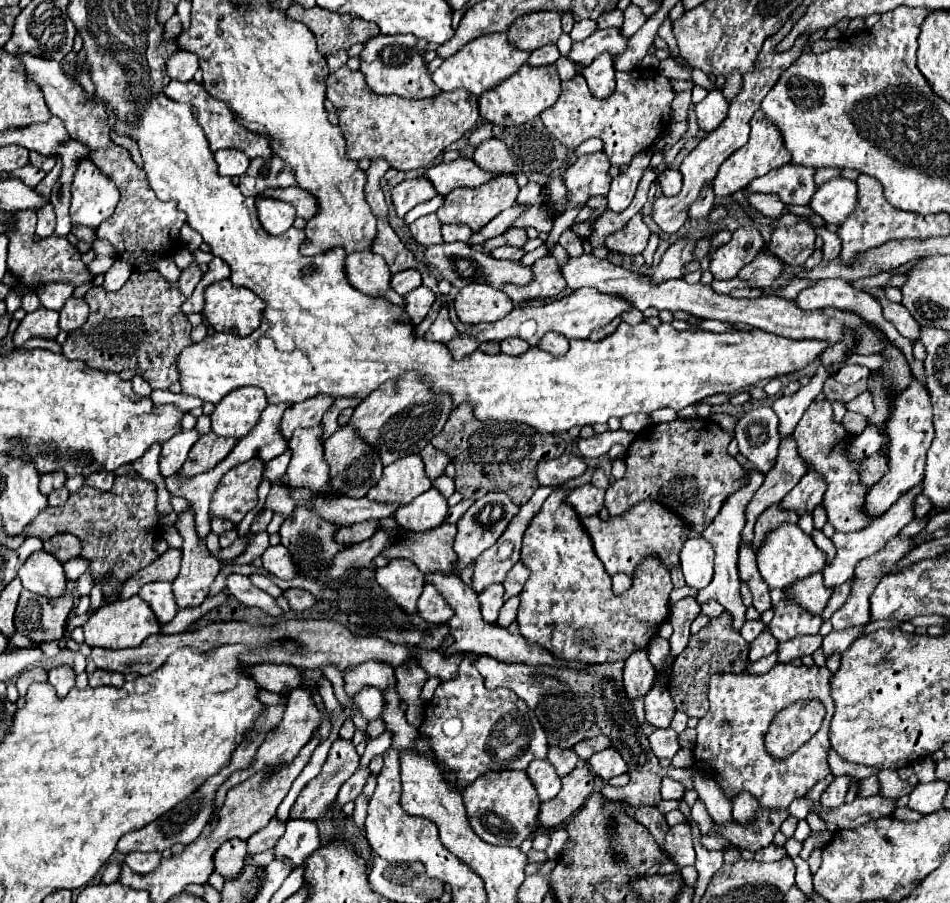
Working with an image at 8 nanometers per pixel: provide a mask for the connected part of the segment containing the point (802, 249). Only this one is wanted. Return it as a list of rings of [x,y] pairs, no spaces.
[[[809,224],[773,230],[769,252],[791,266],[803,266],[815,250],[815,232]]]

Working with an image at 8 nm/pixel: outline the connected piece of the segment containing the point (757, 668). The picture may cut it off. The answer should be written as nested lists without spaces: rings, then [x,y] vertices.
[[[777,651],[767,657],[763,657],[751,663],[754,664],[748,665],[745,669],[747,673],[759,675],[765,674],[777,663]]]

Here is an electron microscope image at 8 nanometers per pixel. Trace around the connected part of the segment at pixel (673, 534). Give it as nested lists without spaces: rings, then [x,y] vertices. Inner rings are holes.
[[[645,500],[633,506],[629,512],[621,516],[611,516],[607,520],[601,520],[599,516],[587,516],[581,518],[585,530],[591,534],[593,548],[603,562],[605,570],[615,576],[615,574],[627,574],[629,578],[635,578],[635,570],[643,564],[645,558],[657,556],[663,566],[671,572],[679,564],[679,552],[683,546],[685,532],[691,530],[691,524],[681,518],[679,514],[673,514],[673,510],[667,510],[665,506],[659,506],[657,502]]]

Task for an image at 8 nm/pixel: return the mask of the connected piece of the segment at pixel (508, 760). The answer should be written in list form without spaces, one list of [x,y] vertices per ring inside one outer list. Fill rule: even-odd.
[[[463,660],[459,674],[451,680],[445,680],[437,686],[433,698],[425,706],[425,718],[419,726],[419,732],[431,738],[431,748],[437,754],[437,760],[449,770],[457,770],[459,788],[465,788],[475,778],[491,770],[525,770],[533,760],[543,760],[547,756],[547,734],[539,726],[537,716],[529,706],[511,690],[487,690],[481,674],[471,666],[469,660]]]

